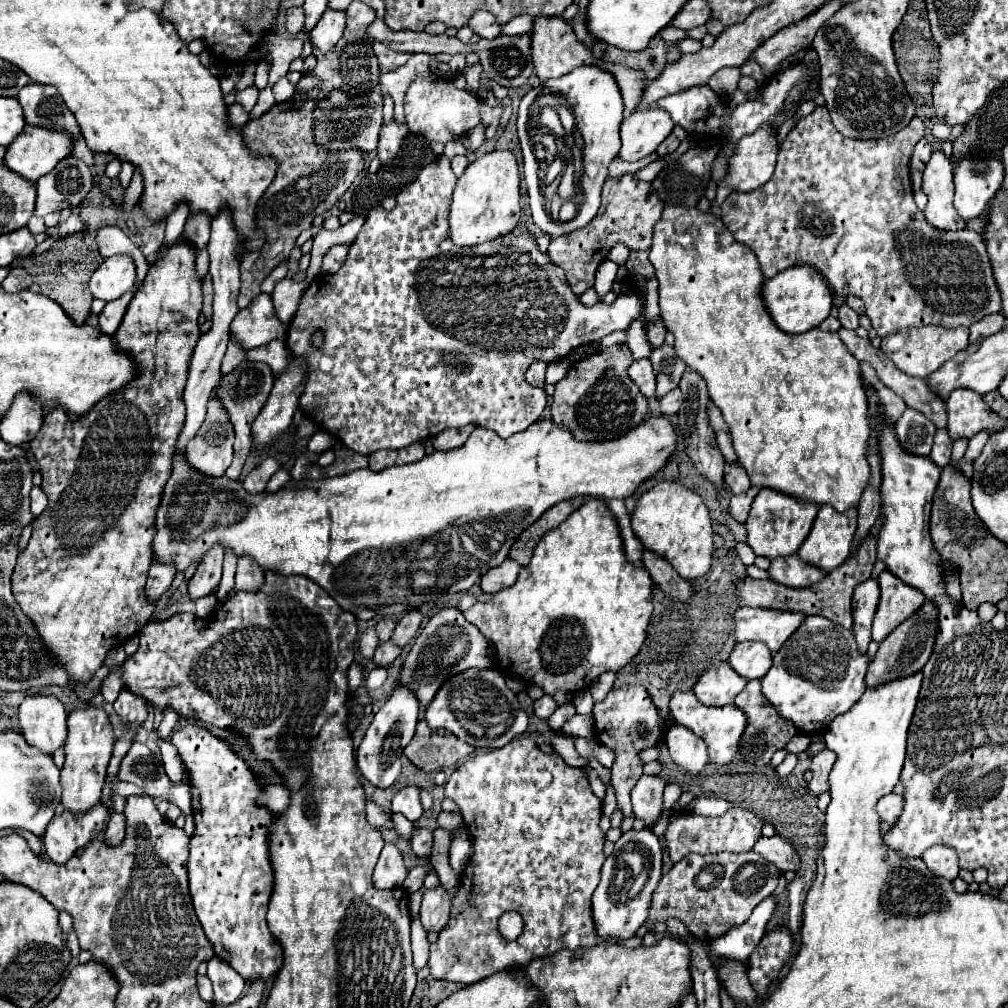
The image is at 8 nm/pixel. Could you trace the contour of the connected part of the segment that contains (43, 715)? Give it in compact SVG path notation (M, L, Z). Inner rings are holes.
M26 696L20 704L20 732L28 744L52 754L66 740L66 710L54 696Z

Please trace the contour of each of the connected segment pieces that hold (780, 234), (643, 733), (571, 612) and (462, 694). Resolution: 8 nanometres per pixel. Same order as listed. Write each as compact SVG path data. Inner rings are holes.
M816 106L816 110L812 114L808 114L808 116L804 116L802 120L798 120L798 124L780 142L778 162L776 162L774 176L764 186L760 186L754 192L746 192L746 194L732 192L732 194L728 194L728 198L720 206L720 216L722 216L724 224L728 226L728 230L734 234L734 238L754 250L754 254L756 254L756 258L758 258L766 278L772 278L778 272L784 272L786 268L796 266L796 264L810 264L810 266L818 268L824 274L824 278L828 280L828 286L834 290L836 296L844 296L846 298L846 296L852 294L852 296L858 296L858 298L864 300L866 314L872 320L872 328L878 332L880 338L884 338L888 334L894 334L900 328L920 328L920 326L926 326L926 324L944 326L944 328L970 326L976 320L980 320L982 316L988 316L988 314L994 314L994 312L1002 310L1002 306L1000 306L1000 294L998 294L996 282L990 278L994 274L992 274L992 266L990 266L990 260L988 260L988 254L986 254L986 248L984 248L984 242L982 242L980 234L974 232L974 230L940 232L940 230L932 228L924 220L922 210L918 210L918 206L914 204L908 162L910 162L910 156L912 156L912 150L914 150L916 142L922 136L924 136L924 124L922 124L920 118L914 118L898 134L888 136L884 140L854 140L854 138L846 138L846 136L842 136L834 128L828 110L824 106Z
M634 684L634 686L622 686L622 688L612 688L602 702L594 704L592 710L594 716L594 730L596 730L596 740L608 748L614 750L616 760L610 768L612 772L612 786L616 790L618 798L618 808L622 808L624 816L632 814L632 804L630 804L630 792L636 784L636 780L642 776L642 766L644 762L640 760L640 750L652 748L660 744L662 738L662 728L660 728L660 716L658 710L646 692L644 686Z
M586 500L564 524L544 534L544 540L534 548L532 560L522 566L514 586L496 592L488 602L476 602L464 612L464 618L494 646L498 668L504 674L518 676L526 684L538 684L546 694L558 688L574 694L590 688L602 672L618 672L638 654L654 608L652 586L648 570L628 562L618 520L610 508L600 500Z
M468 670L454 676L440 688L426 708L424 718L430 728L444 728L478 750L502 748L528 726L528 714L522 710L516 694L506 686L504 676L498 670Z

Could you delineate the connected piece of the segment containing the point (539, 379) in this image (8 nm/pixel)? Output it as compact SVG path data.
M536 362L536 364L532 364L532 366L528 368L528 372L526 372L526 380L528 380L532 386L542 388L542 386L544 386L546 366L548 366L548 364L544 364L544 362Z

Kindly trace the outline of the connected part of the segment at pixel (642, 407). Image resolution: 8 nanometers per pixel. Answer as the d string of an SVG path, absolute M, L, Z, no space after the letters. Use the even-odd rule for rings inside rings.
M622 344L572 364L568 374L556 384L552 396L552 422L570 428L578 440L612 440L640 424L648 414L648 400L628 376L628 364L632 364L632 360L628 346Z

